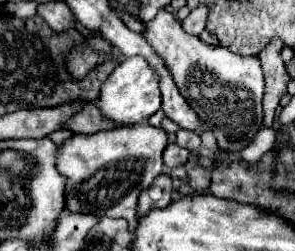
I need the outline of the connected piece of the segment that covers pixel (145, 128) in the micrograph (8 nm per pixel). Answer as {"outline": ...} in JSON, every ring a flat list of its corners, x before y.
{"outline":[[135,124,135,126,121,126,113,130,103,130,99,134,75,134,69,138,57,154,57,168,63,176,67,176,67,210,69,212,85,212,95,216,109,216,109,218,125,218,129,222,129,232,135,232,137,218,137,196,143,188,151,186,153,178,163,170,163,150,167,148,167,132,163,128,155,128,149,124]]}

